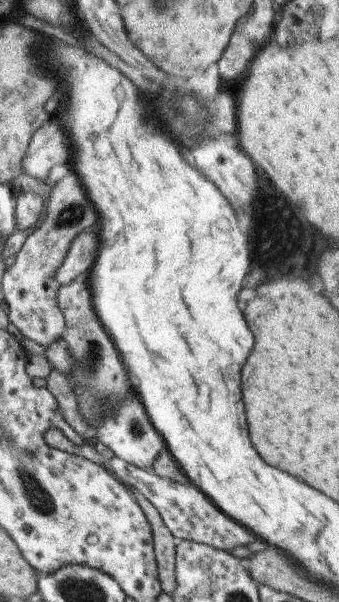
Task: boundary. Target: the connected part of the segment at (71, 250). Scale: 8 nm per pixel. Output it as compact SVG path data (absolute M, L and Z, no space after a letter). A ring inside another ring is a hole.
M84 232L74 238L68 247L66 258L56 272L56 280L62 285L74 282L80 275L87 275L92 266L92 256L96 252L96 234Z

